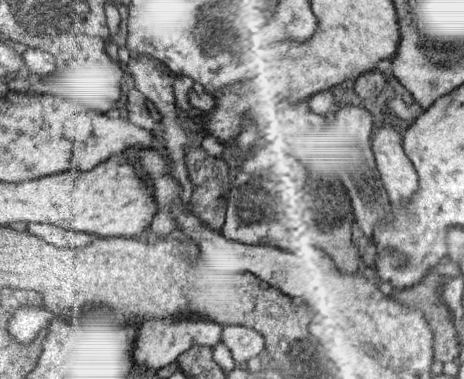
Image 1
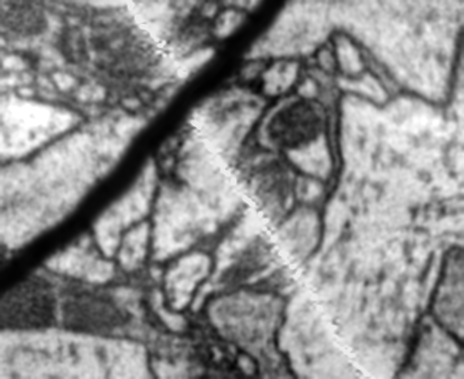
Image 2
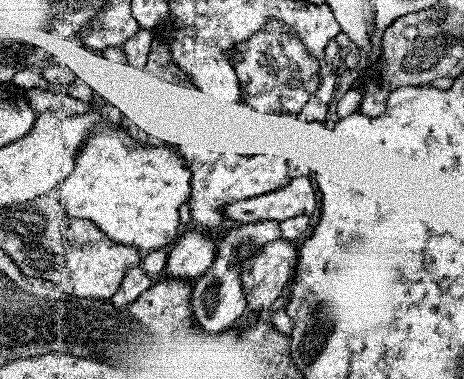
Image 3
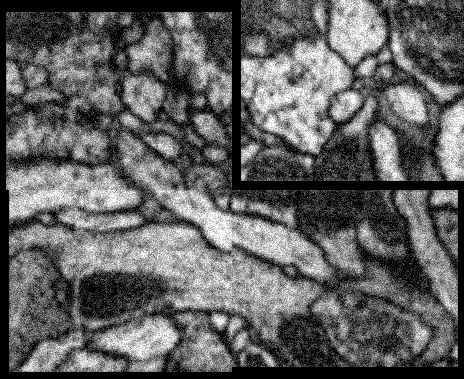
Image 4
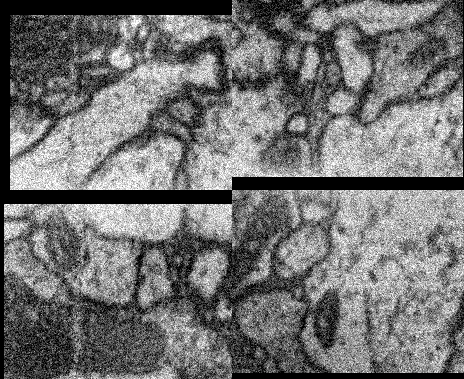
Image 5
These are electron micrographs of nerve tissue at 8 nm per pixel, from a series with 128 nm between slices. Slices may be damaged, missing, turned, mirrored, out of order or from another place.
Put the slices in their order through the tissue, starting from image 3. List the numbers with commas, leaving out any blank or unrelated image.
3, 5, 2, 1, 4

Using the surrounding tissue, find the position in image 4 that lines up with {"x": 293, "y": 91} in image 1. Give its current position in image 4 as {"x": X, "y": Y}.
{"x": 308, "y": 103}

